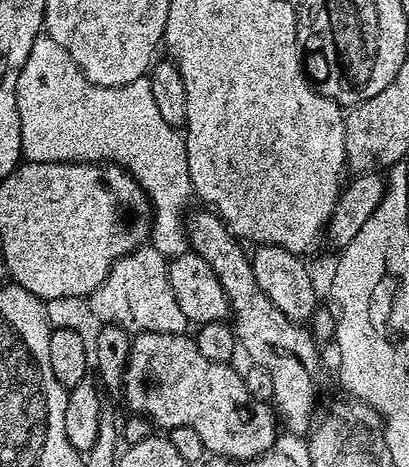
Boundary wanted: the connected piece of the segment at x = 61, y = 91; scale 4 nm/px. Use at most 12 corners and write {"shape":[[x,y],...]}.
{"shape":[[38,35],[17,82],[31,163],[116,165],[187,250],[184,134],[149,78],[87,81]]}

